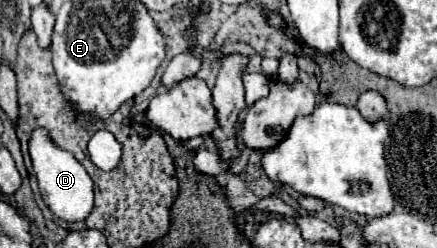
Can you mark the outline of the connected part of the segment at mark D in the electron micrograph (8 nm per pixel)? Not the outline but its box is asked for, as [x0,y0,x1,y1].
[30,127,94,223]

